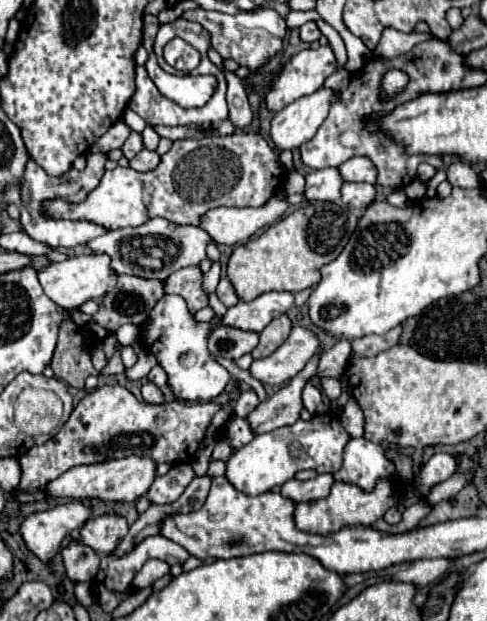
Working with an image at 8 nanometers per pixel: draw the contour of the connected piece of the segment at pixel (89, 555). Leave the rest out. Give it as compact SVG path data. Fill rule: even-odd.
M71 538L71 542L61 550L61 558L73 584L93 580L99 570L99 554L77 538Z

